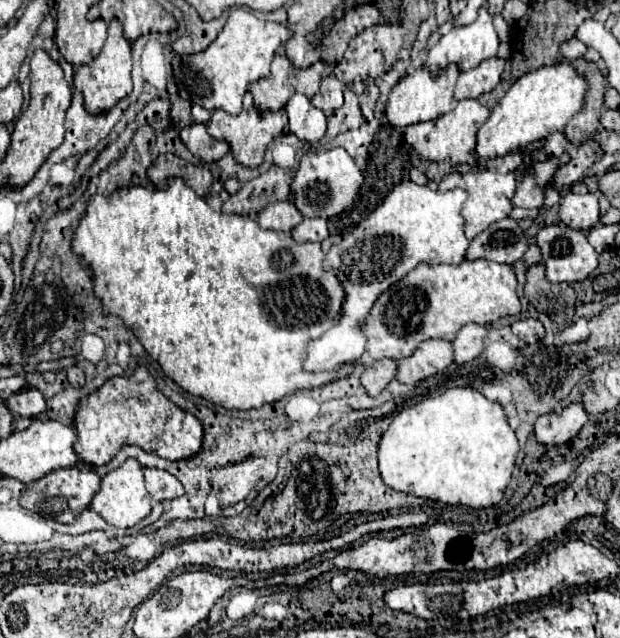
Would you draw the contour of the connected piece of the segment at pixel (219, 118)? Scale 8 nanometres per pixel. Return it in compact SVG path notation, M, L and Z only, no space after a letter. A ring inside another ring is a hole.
M247 92L245 94L245 100L243 100L243 110L241 114L237 116L231 116L227 114L225 110L217 108L211 116L211 120L207 122L207 130L209 134L215 138L215 140L223 140L231 146L231 152L233 152L233 158L241 164L241 166L247 166L247 168L257 168L261 162L263 162L263 156L265 156L265 150L267 146L273 142L275 136L279 136L283 132L287 124L287 114L285 110L279 110L279 112L267 112L267 114L261 114L255 104L253 104L253 98L251 94Z

